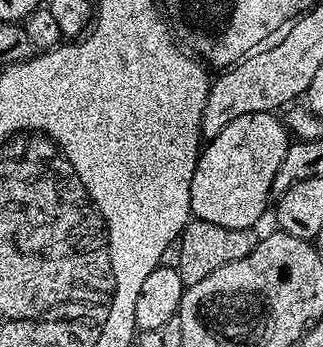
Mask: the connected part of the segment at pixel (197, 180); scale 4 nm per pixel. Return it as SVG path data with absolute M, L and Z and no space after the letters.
M255 112L247 116L239 116L239 120L231 120L231 124L227 124L227 128L223 128L223 132L219 132L219 136L208 139L204 143L203 149L197 155L197 167L195 168L195 176L191 176L191 204L189 205L192 217L198 222L206 222L207 224L223 224L223 228L253 228L258 224L257 221L265 214L265 209L270 209L271 195L273 194L273 181L275 180L275 172L279 172L279 164L283 164L283 156L287 156L287 148L291 141L291 135L287 129L286 123L277 119L276 113Z

